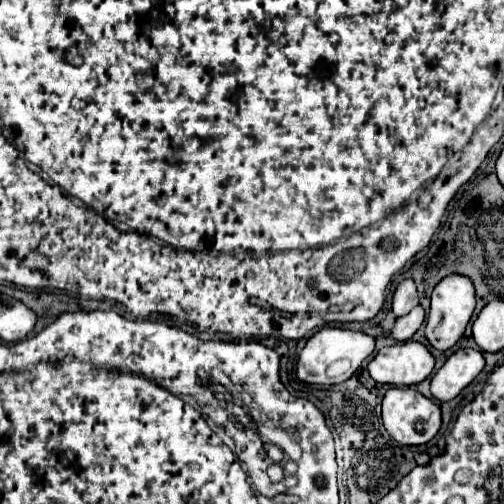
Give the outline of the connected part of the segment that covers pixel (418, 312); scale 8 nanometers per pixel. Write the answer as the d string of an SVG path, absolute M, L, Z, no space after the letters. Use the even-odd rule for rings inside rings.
M418 304L412 312L408 312L406 316L400 316L392 328L392 336L402 342L402 340L410 340L412 334L422 326L424 320L424 308Z

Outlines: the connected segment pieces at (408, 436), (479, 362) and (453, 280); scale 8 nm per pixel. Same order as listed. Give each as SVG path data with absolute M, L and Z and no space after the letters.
M392 386L386 390L384 400L382 400L382 420L384 420L384 428L388 430L388 434L396 442L408 444L408 446L418 446L418 444L430 442L442 424L440 406L410 386L406 386L406 388Z
M460 348L456 350L444 366L432 376L430 392L436 400L452 400L466 388L484 368L484 356L476 348Z
M448 274L446 278L442 278L432 292L432 306L430 306L428 324L426 324L428 342L438 350L452 348L460 340L460 336L464 334L464 330L472 318L474 306L476 306L476 290L474 290L474 284L468 276Z

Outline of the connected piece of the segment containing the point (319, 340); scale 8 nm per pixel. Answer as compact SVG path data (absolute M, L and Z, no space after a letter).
M324 326L314 336L308 338L304 350L298 356L296 374L302 382L308 382L308 384L324 384L324 386L340 384L340 382L346 382L372 352L374 352L372 336L360 330Z

